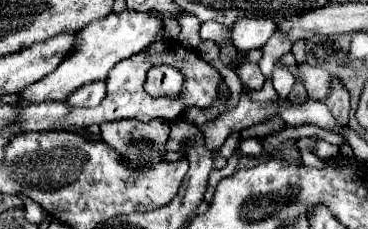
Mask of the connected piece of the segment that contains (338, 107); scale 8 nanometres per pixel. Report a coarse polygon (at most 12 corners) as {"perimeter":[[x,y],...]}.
{"perimeter":[[340,80],[324,100],[338,124],[348,124],[350,94]]}

